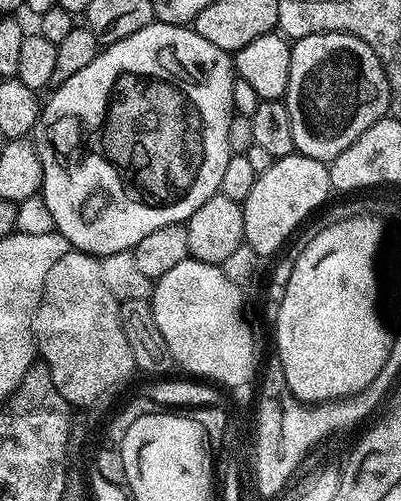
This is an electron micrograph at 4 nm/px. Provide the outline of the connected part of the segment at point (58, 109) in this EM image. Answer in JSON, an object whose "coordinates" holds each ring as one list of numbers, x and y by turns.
{"coordinates":[[154,22,150,26,146,26,142,30,138,30,138,34,130,34,130,38,122,38,122,42,114,42,107,45,97,56,94,62,90,62,90,66,85,66,83,70,78,70,78,74,74,74,74,78,69,78,67,82,55,85,53,94,49,100,43,101,40,110,40,121,36,124,34,133,34,143,40,161,42,162,42,170,44,171,44,187,42,189,42,197,45,200,46,206,50,208,50,214,53,215,53,222,55,224,55,231,60,232,68,239,69,245,77,252,88,252,91,256,97,258,102,256,109,256,115,252,127,252,136,247,138,242,142,242,142,238,146,238,146,234,151,234,154,230,159,230,161,226,170,226,171,224,185,223,190,214,194,214,194,210,198,210,198,206,202,206,202,202,206,202,206,198,217,195,220,190,220,183,222,182,222,173,226,170,226,162,228,157,233,155,228,145,228,135,230,134,230,122,234,115,232,107,232,81,234,79,234,60,229,53,224,52,218,46,214,46,214,42,206,42,206,38,202,38,202,34,198,34,195,27,181,26,178,24,161,24]]}

